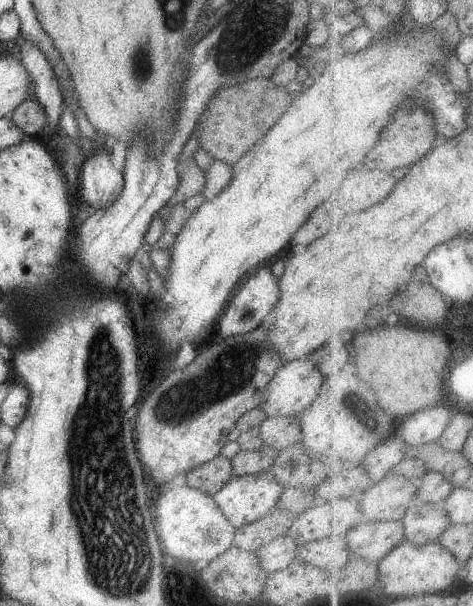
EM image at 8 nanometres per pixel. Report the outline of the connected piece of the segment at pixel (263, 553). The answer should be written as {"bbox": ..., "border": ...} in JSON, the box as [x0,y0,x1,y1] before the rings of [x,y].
{"bbox":[258,537,298,573],"border":[[[280,537],[272,543],[268,543],[268,547],[262,547],[258,551],[258,559],[262,569],[272,573],[277,569],[288,567],[294,559],[297,559],[298,540],[295,537]]]}

